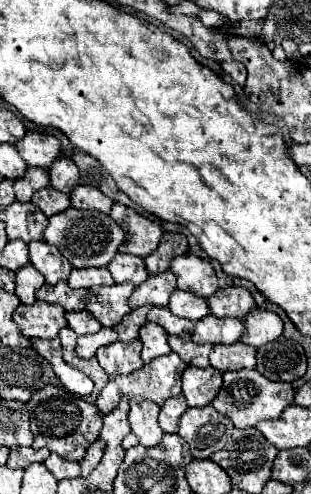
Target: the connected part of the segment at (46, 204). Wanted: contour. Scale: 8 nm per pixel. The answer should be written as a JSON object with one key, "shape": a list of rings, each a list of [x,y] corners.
{"shape":[[[51,186],[39,190],[33,194],[33,204],[37,204],[41,208],[41,212],[49,218],[49,216],[55,216],[59,212],[65,212],[71,204],[69,204],[69,194],[65,192],[59,192]]]}

